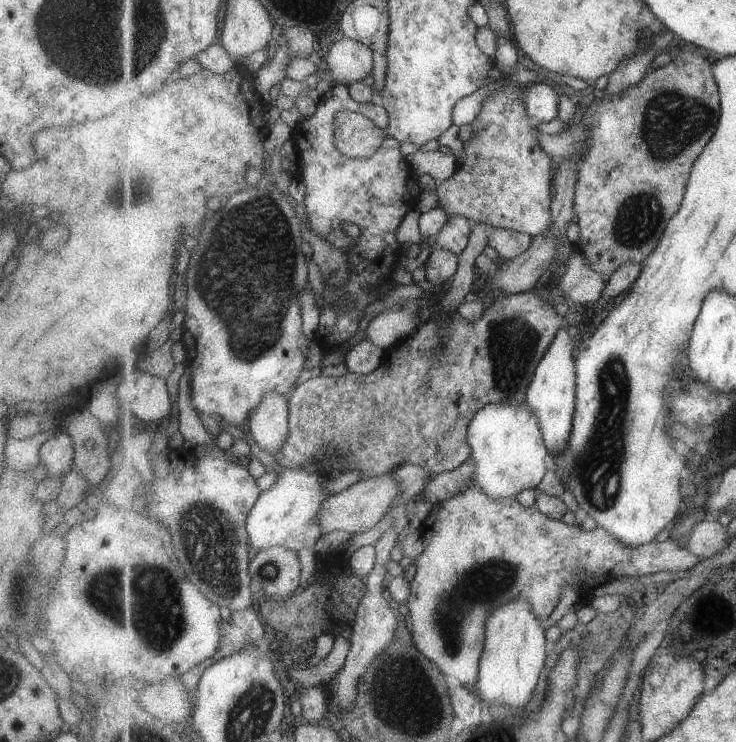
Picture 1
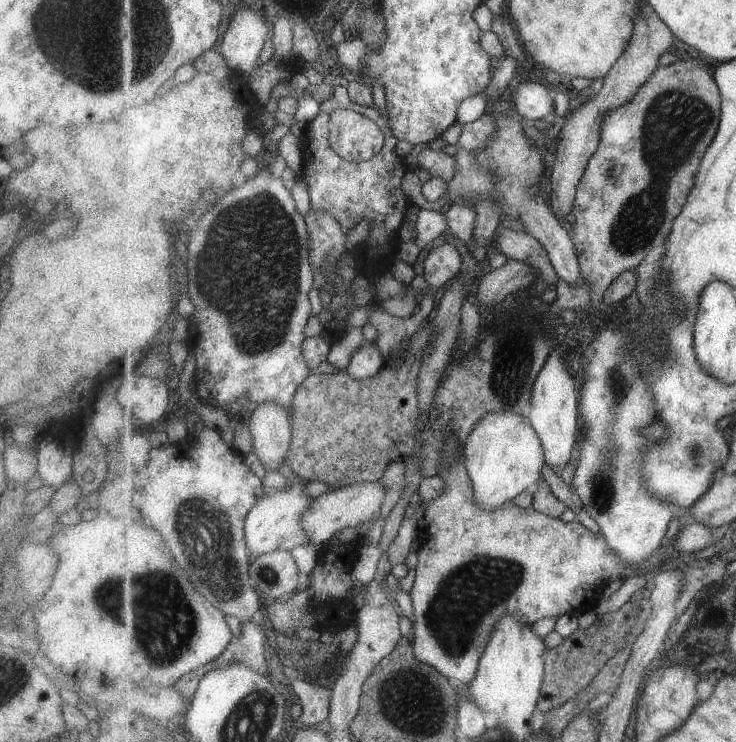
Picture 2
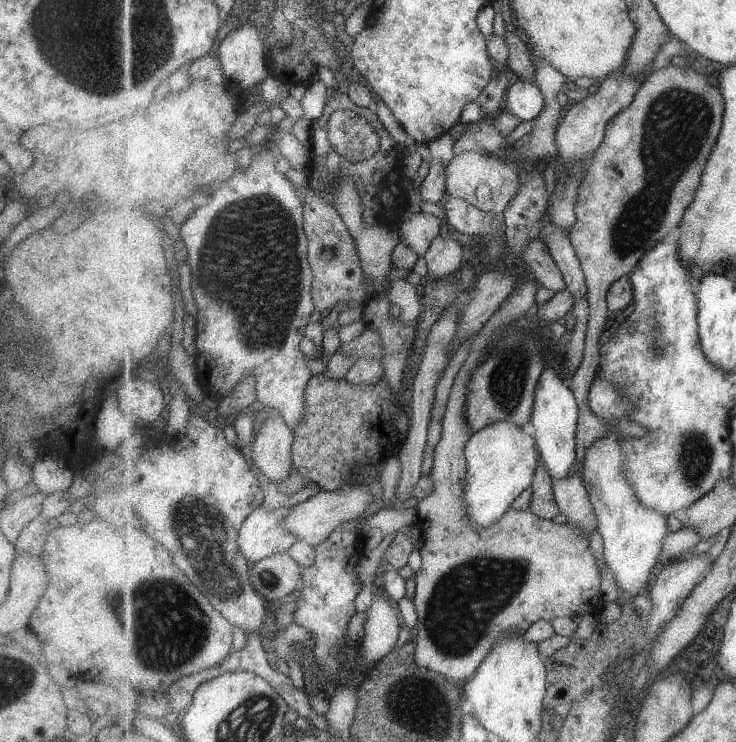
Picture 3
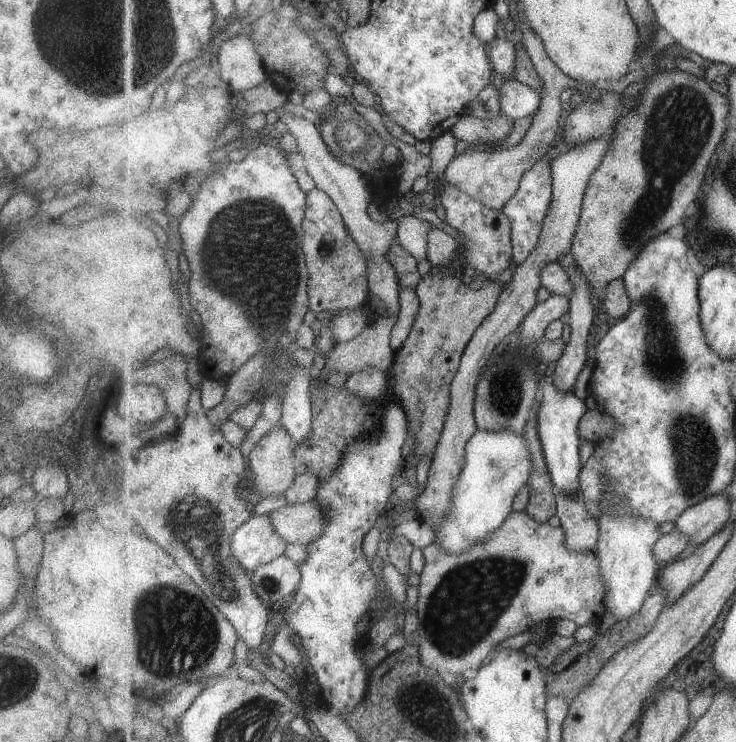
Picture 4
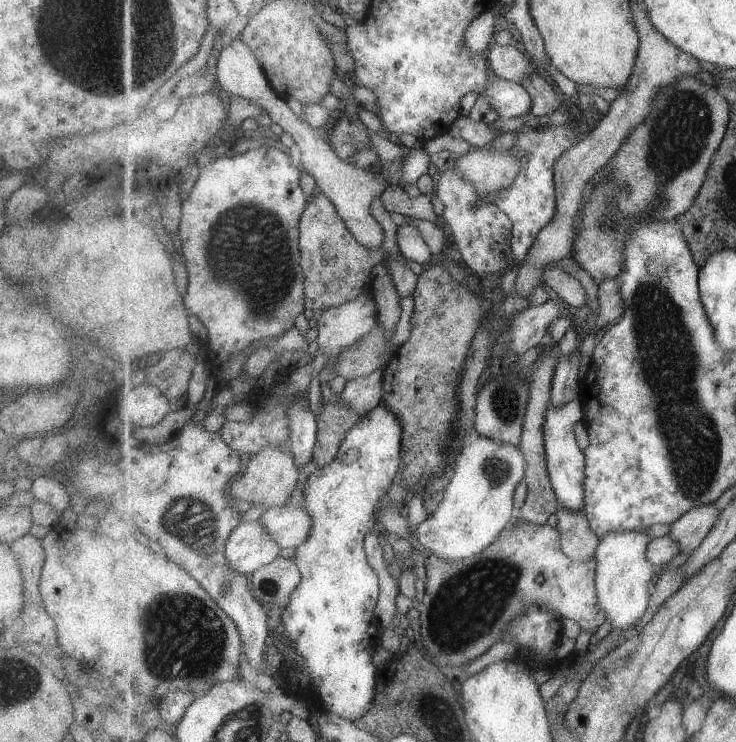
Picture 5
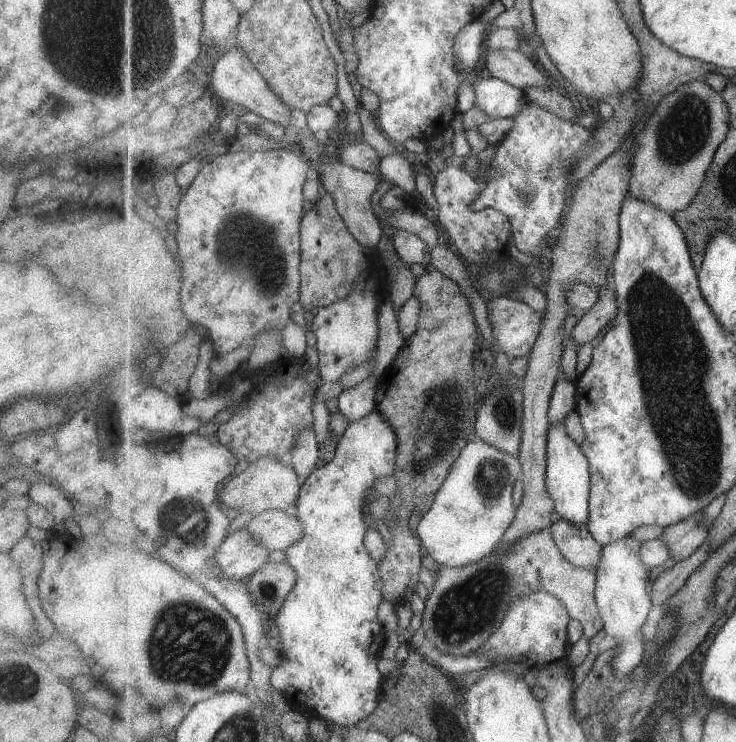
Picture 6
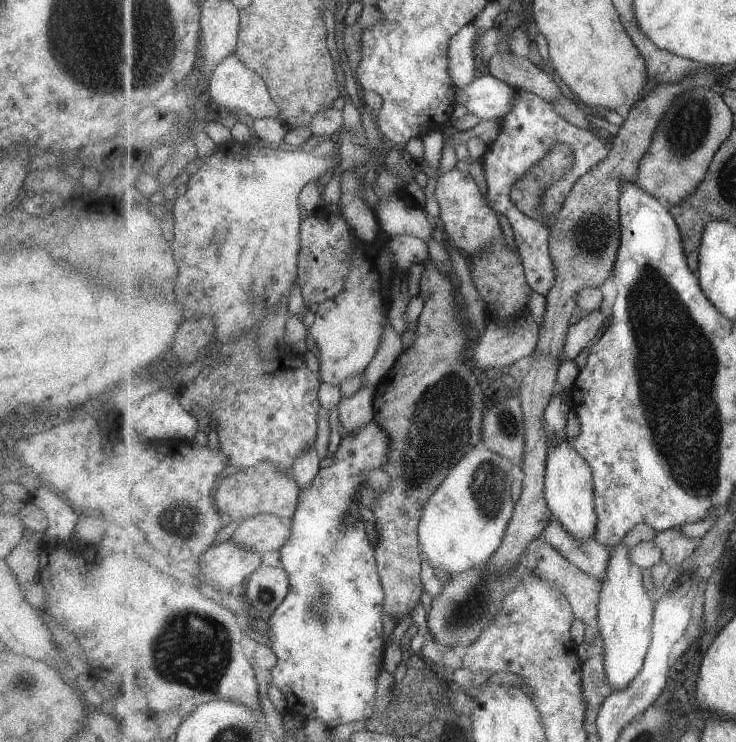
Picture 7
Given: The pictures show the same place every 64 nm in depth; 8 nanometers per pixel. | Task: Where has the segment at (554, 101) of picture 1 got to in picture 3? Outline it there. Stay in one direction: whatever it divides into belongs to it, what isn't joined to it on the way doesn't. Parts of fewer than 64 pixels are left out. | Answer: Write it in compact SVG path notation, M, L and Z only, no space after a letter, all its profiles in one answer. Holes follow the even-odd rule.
M516 79L507 90L506 108L523 121L536 119L545 110L547 98L535 82Z

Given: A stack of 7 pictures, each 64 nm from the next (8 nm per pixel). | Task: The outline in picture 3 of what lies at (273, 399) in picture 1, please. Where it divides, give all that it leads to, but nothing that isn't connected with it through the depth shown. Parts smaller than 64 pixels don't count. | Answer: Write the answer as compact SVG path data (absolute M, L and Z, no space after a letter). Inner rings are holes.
M276 410L265 420L262 420L252 444L252 460L259 470L258 475L264 474L274 484L281 484L291 476L293 468L293 444L295 442L294 430L289 428L285 418Z

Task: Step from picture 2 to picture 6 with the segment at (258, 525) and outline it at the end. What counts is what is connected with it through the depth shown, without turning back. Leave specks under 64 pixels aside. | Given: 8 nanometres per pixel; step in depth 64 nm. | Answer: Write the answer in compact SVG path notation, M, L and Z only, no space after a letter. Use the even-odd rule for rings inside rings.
M247 528L242 529L231 534L215 554L221 574L229 580L245 580L252 576L269 561L269 553L273 551L257 542Z

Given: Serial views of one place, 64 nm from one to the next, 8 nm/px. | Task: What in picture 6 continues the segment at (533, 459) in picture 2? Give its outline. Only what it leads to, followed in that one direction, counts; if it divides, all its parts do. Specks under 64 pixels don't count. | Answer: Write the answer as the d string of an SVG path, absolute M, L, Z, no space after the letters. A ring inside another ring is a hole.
M480 438L467 444L451 467L435 504L417 525L418 537L426 553L449 568L461 568L491 554L515 520L518 506L513 504L513 486L522 477L520 456L493 448Z

